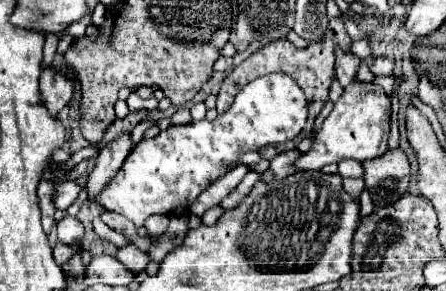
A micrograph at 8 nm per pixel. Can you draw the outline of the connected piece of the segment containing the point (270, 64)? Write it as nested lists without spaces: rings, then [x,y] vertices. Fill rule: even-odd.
[[[330,19],[330,27],[328,27],[324,39],[322,39],[322,41],[312,41],[310,47],[306,47],[306,49],[296,49],[288,39],[280,39],[280,41],[272,41],[272,43],[264,45],[262,49],[258,49],[256,53],[252,53],[242,65],[238,65],[238,67],[224,79],[222,89],[220,89],[220,93],[218,93],[218,105],[216,105],[218,113],[226,113],[226,111],[230,109],[236,93],[238,93],[244,85],[248,85],[252,79],[262,77],[262,75],[268,75],[268,73],[286,73],[286,75],[290,75],[290,77],[300,85],[300,89],[302,89],[304,95],[306,95],[306,101],[308,101],[308,121],[306,121],[304,129],[298,133],[296,139],[286,141],[286,143],[280,143],[280,145],[268,145],[268,147],[264,147],[264,149],[258,149],[258,153],[260,153],[264,159],[272,159],[272,157],[276,157],[278,153],[284,153],[284,151],[288,151],[288,149],[296,149],[296,145],[298,145],[304,137],[310,135],[310,131],[314,129],[314,121],[316,121],[318,113],[322,111],[324,103],[328,101],[328,87],[330,87],[330,83],[332,83],[332,79],[334,79],[334,49],[336,49],[336,47],[342,47],[344,51],[350,49],[350,37],[348,37],[348,33],[346,33],[346,29],[344,29],[342,19]]]

